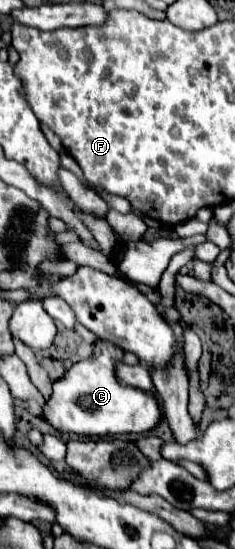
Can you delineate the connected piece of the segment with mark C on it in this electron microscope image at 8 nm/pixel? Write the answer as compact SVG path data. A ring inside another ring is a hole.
M99 340L89 360L71 366L59 380L53 382L53 392L45 400L41 418L49 422L57 432L99 432L79 436L115 436L115 434L141 434L151 430L159 422L159 404L151 392L123 386L115 378L113 362L121 360L123 352L113 344Z

